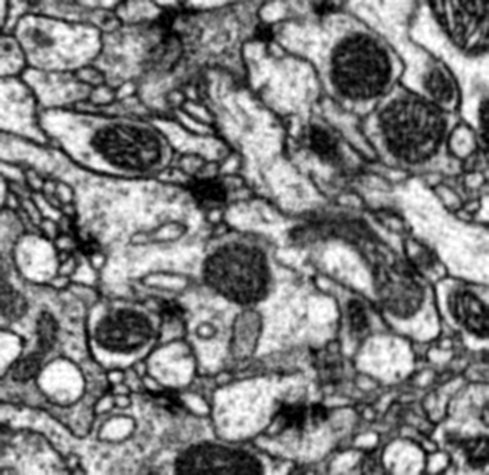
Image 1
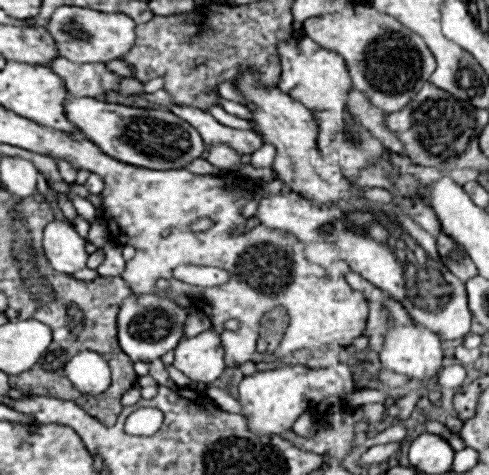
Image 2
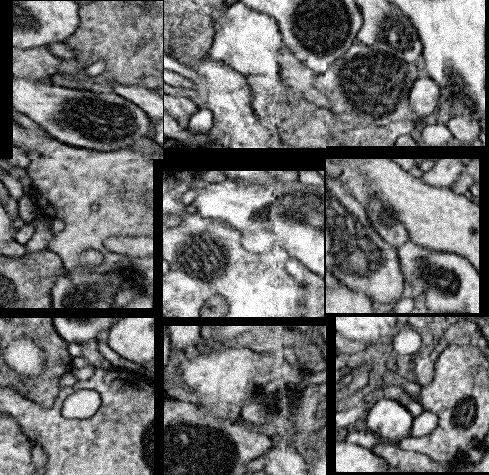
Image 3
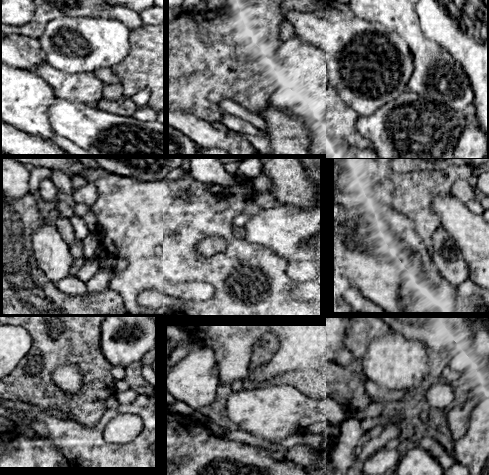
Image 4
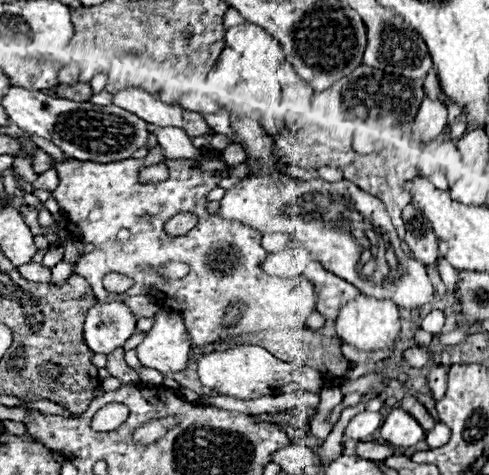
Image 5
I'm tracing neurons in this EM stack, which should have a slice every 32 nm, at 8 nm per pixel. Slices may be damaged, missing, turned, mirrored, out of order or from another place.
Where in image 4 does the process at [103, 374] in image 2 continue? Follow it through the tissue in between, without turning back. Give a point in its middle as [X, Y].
[69, 378]

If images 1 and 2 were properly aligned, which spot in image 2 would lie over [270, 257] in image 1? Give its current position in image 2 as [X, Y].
[300, 252]

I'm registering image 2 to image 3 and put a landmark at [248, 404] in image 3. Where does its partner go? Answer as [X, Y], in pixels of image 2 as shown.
[301, 419]

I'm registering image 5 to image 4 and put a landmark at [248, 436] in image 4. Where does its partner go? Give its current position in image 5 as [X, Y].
[223, 401]

